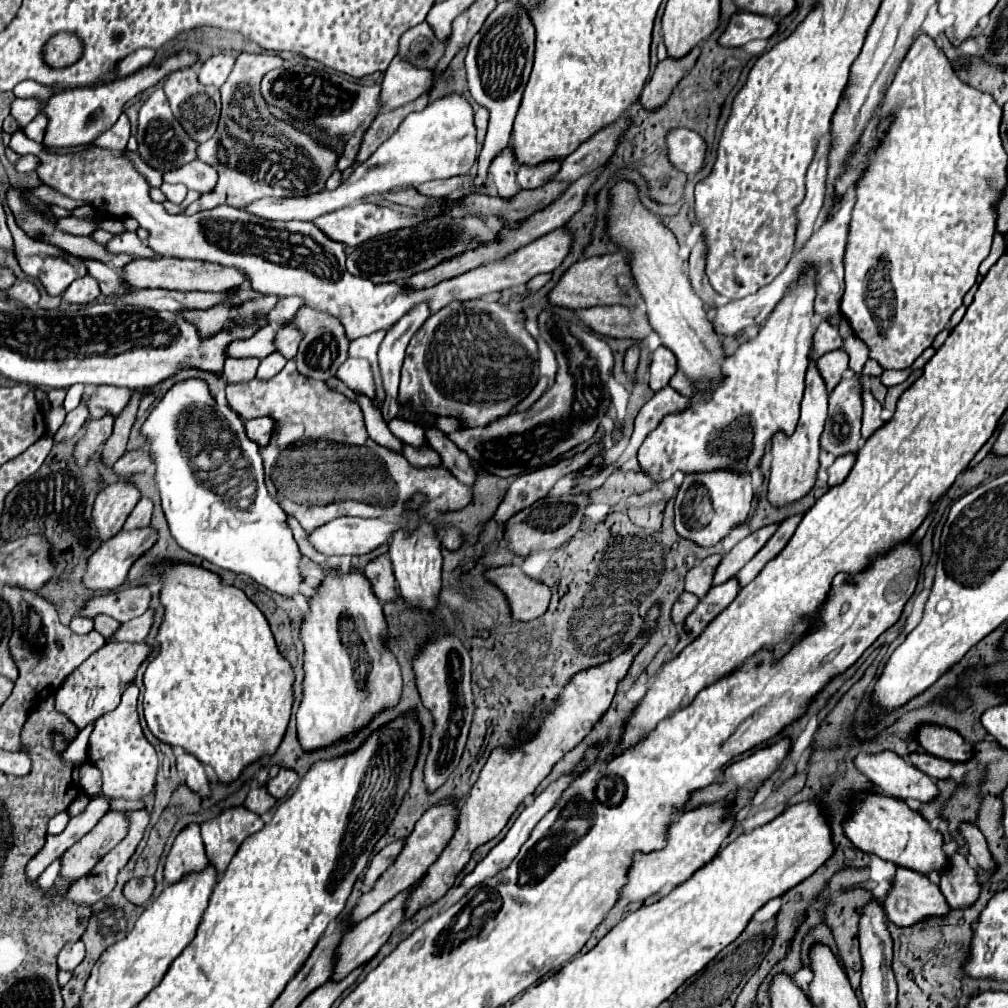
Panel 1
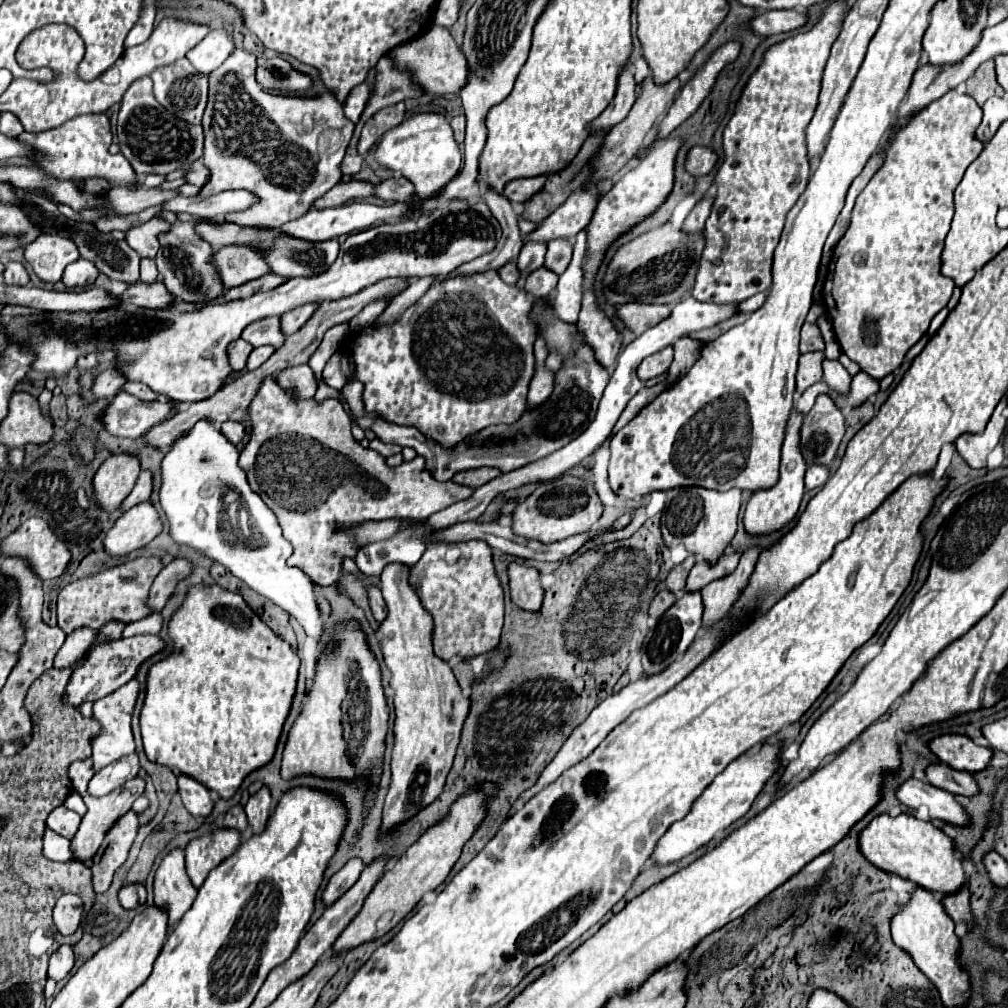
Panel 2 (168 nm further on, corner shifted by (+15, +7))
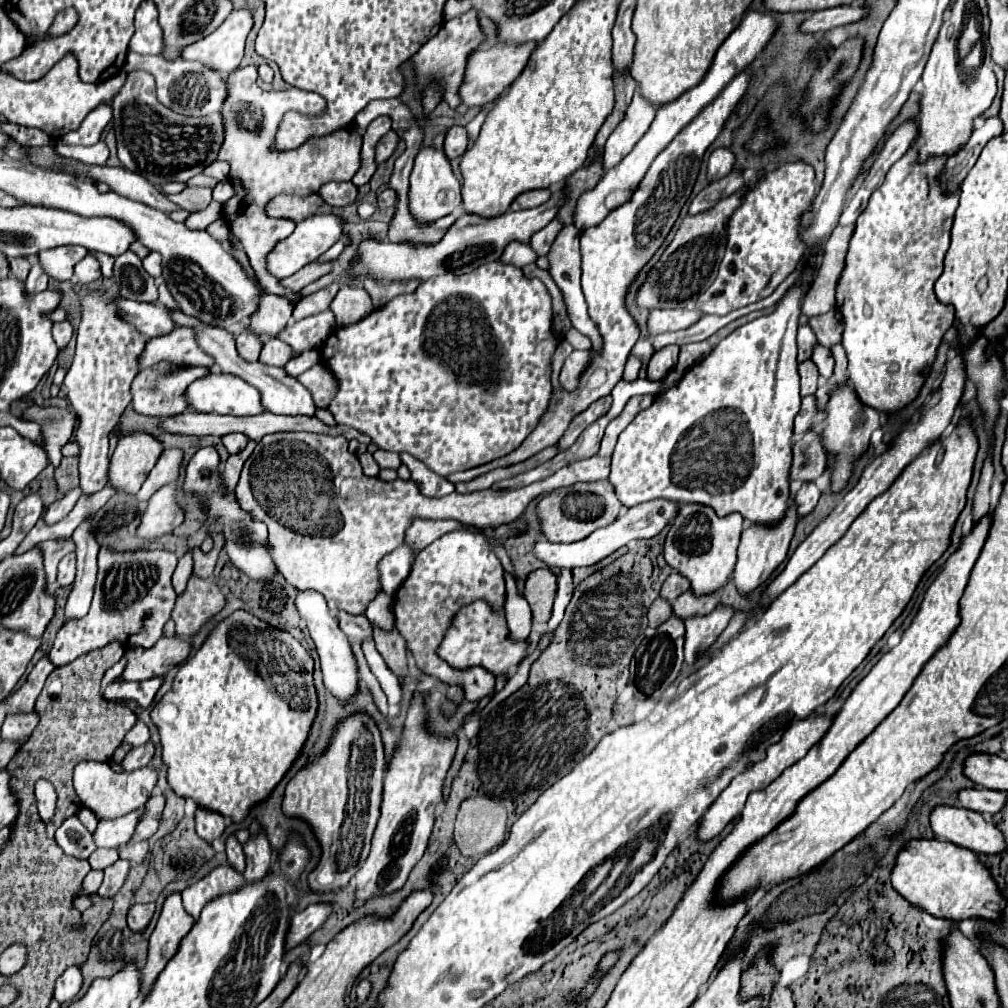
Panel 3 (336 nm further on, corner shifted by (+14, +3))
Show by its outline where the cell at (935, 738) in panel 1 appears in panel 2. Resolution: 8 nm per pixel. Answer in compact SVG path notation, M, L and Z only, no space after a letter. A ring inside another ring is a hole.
M939 735L929 741L931 753L953 769L981 771L989 765L991 747L979 747L965 735Z

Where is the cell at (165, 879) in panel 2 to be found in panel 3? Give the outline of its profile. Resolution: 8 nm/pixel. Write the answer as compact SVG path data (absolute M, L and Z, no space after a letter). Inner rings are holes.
M172 895L166 899L164 909L160 913L158 925L154 933L150 935L150 947L148 947L148 961L142 969L142 995L148 995L154 981L162 973L162 969L168 965L168 961L174 957L174 953L180 949L182 939L190 933L194 925L194 919L186 915L182 907L180 895Z

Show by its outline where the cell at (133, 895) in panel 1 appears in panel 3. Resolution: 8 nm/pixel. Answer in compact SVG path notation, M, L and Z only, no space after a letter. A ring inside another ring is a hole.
M154 903L134 905L130 909L130 915L128 915L128 927L130 927L130 931L144 931L148 927L154 911L156 911L156 905Z

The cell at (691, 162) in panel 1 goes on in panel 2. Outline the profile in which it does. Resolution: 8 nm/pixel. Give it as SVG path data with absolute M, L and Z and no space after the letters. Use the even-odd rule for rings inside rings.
M691 147L687 157L685 157L685 171L693 177L699 177L699 175L707 175L713 165L717 161L717 155L709 149L709 147Z

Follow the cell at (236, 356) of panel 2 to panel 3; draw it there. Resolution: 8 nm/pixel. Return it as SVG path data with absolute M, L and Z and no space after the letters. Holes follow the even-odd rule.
M240 333L236 337L236 347L242 359L246 361L258 361L260 349L262 349L262 339L256 333Z

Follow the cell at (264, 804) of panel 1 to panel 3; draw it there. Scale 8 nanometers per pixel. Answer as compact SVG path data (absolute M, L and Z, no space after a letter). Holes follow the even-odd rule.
M234 835L228 837L226 841L226 855L228 855L228 865L232 865L238 873L244 873L244 865L246 865L246 857L242 851L242 845L236 841Z

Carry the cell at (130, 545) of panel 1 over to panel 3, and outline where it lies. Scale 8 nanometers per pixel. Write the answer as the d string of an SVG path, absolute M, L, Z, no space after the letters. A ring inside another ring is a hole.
M168 483L150 497L150 505L138 527L140 537L160 537L184 521L184 507L176 499L176 485Z

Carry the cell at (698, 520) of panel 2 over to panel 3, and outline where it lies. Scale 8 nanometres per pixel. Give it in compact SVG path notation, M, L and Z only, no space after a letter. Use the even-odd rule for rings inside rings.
M682 505L678 519L674 519L674 523L670 525L664 543L664 557L672 569L676 569L682 577L690 581L690 591L696 597L716 593L732 577L742 535L742 521L744 519L740 515L728 515L726 519L722 519L714 515L710 507Z

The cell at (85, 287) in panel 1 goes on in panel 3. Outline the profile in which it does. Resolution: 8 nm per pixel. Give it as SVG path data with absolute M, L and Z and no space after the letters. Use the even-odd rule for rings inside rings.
M86 255L76 267L74 267L74 275L78 279L78 283L92 283L96 279L100 279L100 261L94 255Z

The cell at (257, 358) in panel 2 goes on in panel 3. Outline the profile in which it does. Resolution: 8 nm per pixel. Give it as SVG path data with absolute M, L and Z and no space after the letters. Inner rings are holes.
M272 337L264 343L262 353L260 353L260 361L266 365L276 365L276 367L284 367L290 359L292 359L294 351L288 343Z

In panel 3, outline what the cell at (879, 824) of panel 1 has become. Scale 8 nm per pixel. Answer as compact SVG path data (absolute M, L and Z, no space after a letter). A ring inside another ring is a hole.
M938 839L910 841L898 855L898 865L892 871L892 885L912 905L952 923L960 923L964 919L984 919L998 923L1002 917L1000 909L1004 897L990 871L974 851L962 849L954 843Z

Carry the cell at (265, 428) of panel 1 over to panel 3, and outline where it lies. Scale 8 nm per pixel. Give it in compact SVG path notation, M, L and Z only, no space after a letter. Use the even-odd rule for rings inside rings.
M224 435L222 441L224 441L224 447L226 447L226 451L228 451L230 455L240 453L240 451L246 447L246 443L248 443L246 435Z

